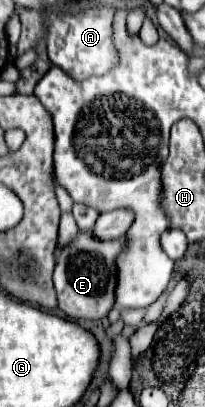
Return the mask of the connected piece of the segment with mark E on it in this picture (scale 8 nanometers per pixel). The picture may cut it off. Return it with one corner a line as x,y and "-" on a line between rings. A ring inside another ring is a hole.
80,231
74,243
58,251
58,263
54,269
54,285
58,291
58,309
72,321
78,319
102,319
114,305
116,289
116,265
114,259
122,251
122,239
100,243
90,237
90,231

